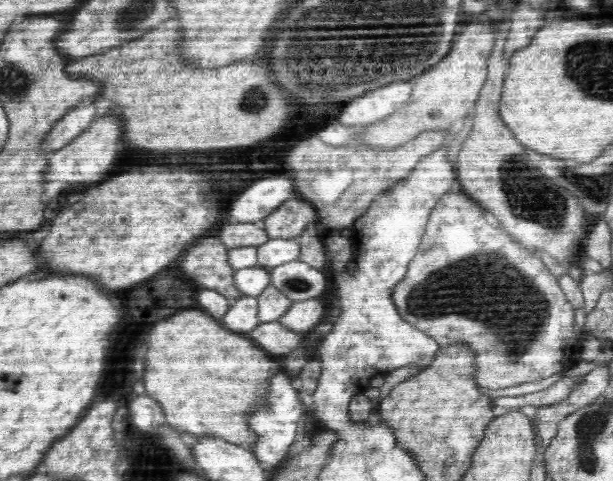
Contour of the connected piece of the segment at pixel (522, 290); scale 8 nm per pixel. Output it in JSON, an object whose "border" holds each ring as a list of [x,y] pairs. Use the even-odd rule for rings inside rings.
{"border":[[[449,192],[441,197],[427,224],[419,254],[411,260],[405,278],[395,286],[391,298],[399,314],[439,346],[459,342],[459,338],[473,338],[475,346],[479,346],[473,350],[489,352],[483,358],[483,370],[479,370],[483,386],[501,390],[511,385],[541,381],[563,371],[562,367],[559,370],[555,366],[561,366],[565,361],[559,358],[568,358],[576,352],[574,339],[579,334],[573,328],[574,308],[542,259],[489,222],[492,221],[468,195]]]}

